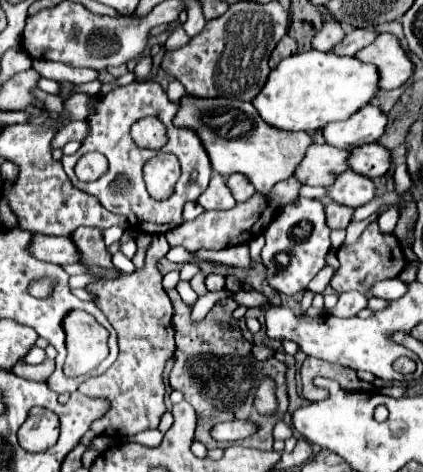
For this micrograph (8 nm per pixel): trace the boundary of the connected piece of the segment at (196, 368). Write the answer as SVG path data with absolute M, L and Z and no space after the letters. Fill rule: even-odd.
M176 289L168 291L168 297L174 305L174 317L172 325L176 331L176 351L174 351L174 367L170 371L170 387L174 391L180 391L184 399L194 407L198 421L196 421L196 435L194 439L204 443L208 450L215 448L226 449L231 445L270 451L273 449L274 421L278 417L284 417L288 411L288 395L286 395L286 363L280 363L276 357L258 361L252 355L252 343L244 339L240 325L234 321L232 311L238 307L232 299L220 299L210 309L210 313L200 321L192 321L190 313L192 307L182 301ZM262 377L274 377L276 383L276 397L278 397L278 417L262 417L258 413L258 433L235 442L217 442L210 437L210 427L222 421L230 419L250 419L254 409L254 393L258 391L258 385L262 383Z

